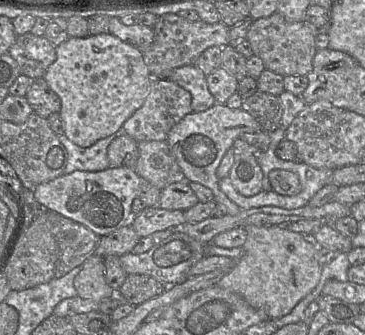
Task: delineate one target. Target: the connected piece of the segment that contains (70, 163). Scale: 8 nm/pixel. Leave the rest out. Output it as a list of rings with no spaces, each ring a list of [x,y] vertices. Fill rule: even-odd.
[[[120,129],[116,133],[98,140],[95,144],[87,148],[82,148],[74,144],[66,135],[56,134],[68,154],[64,174],[70,174],[74,171],[96,172],[106,170],[110,167],[107,157],[108,146],[115,138],[124,134],[126,132]]]

